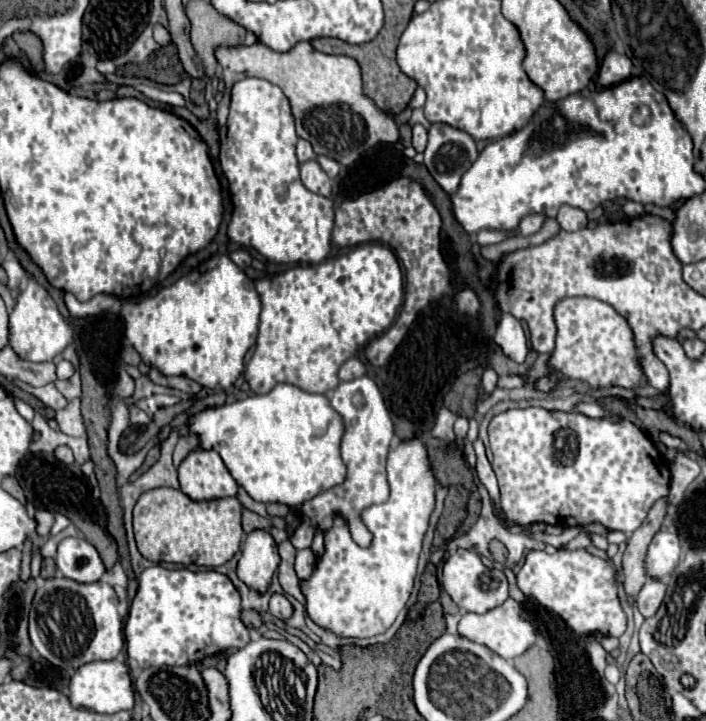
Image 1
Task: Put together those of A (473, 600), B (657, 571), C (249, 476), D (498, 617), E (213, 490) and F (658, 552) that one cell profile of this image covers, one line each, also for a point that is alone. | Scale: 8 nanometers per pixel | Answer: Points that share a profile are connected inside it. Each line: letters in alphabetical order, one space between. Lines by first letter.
A
B F
C
D
E

